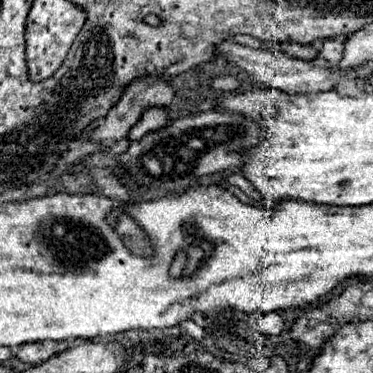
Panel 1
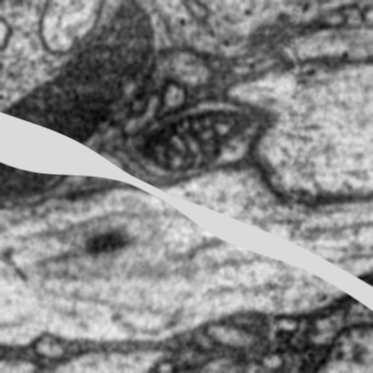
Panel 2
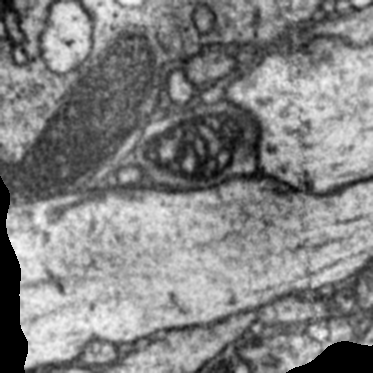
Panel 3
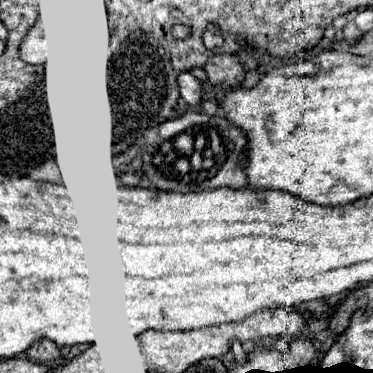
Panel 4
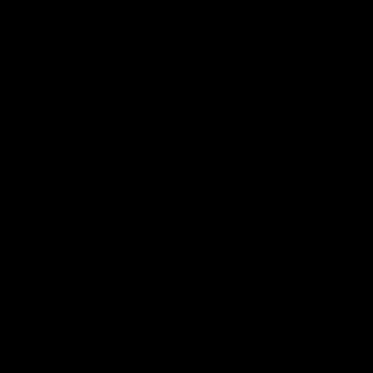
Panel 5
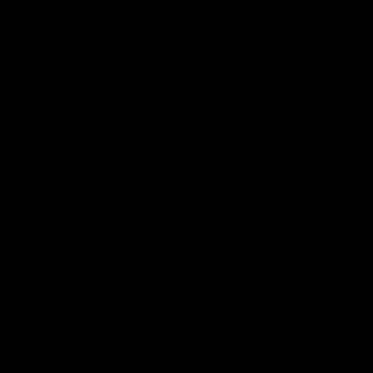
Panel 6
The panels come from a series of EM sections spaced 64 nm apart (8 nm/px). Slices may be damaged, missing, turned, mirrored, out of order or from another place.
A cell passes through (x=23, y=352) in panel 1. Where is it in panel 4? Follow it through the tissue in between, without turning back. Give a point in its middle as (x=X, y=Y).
(x=46, y=351)

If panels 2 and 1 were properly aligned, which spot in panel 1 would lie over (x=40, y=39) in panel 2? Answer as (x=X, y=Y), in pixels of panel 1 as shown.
(x=18, y=64)

